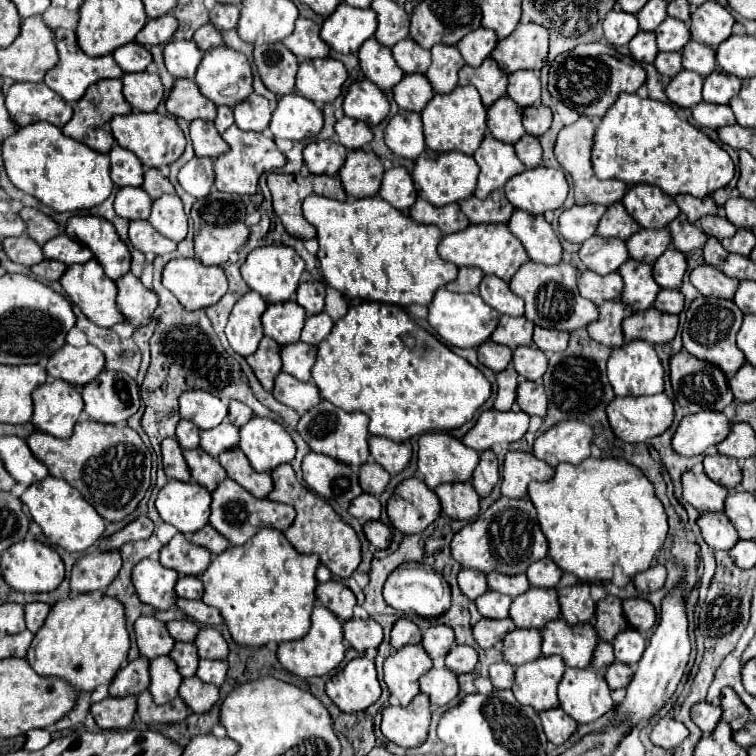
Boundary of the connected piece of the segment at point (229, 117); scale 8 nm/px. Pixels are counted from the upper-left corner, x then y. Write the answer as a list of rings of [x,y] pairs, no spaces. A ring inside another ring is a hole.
[[[219,107],[217,109],[217,119],[215,119],[215,127],[217,127],[217,131],[219,133],[223,133],[227,127],[231,127],[235,123],[235,119],[233,119],[233,111],[231,111],[231,107]]]

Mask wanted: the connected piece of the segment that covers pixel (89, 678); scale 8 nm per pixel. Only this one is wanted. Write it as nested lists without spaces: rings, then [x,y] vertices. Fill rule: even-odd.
[[[79,593],[57,601],[41,631],[35,635],[31,649],[27,651],[29,665],[39,675],[63,677],[77,689],[93,691],[101,683],[109,683],[115,673],[127,663],[131,647],[123,603],[103,595],[99,601],[91,593]]]

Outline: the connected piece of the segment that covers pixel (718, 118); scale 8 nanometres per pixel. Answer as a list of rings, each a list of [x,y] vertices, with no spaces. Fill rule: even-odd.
[[[701,101],[693,109],[693,119],[699,125],[711,127],[711,129],[719,129],[723,125],[733,125],[735,123],[735,115],[733,115],[729,105],[713,105],[713,103],[707,103],[707,101]]]

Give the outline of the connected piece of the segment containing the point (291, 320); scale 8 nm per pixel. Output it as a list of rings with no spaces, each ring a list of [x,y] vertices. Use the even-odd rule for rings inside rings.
[[[293,299],[283,303],[271,303],[263,313],[263,333],[275,339],[279,345],[289,345],[299,341],[305,319],[305,309]]]

